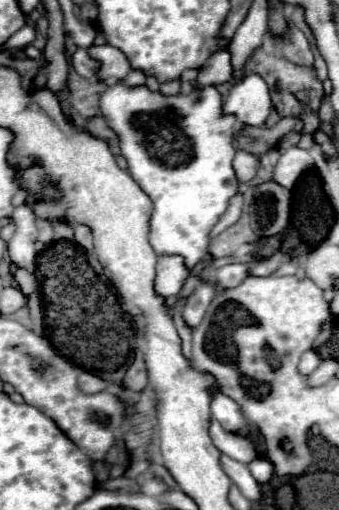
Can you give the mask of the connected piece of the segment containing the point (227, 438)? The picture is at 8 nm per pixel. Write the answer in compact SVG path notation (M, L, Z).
M213 420L211 422L211 438L215 442L215 446L219 446L219 450L223 454L227 454L229 458L237 460L237 462L243 462L243 464L249 464L257 458L257 452L255 452L255 446L249 438L239 438L237 434L231 434L227 430L223 430L223 426Z

